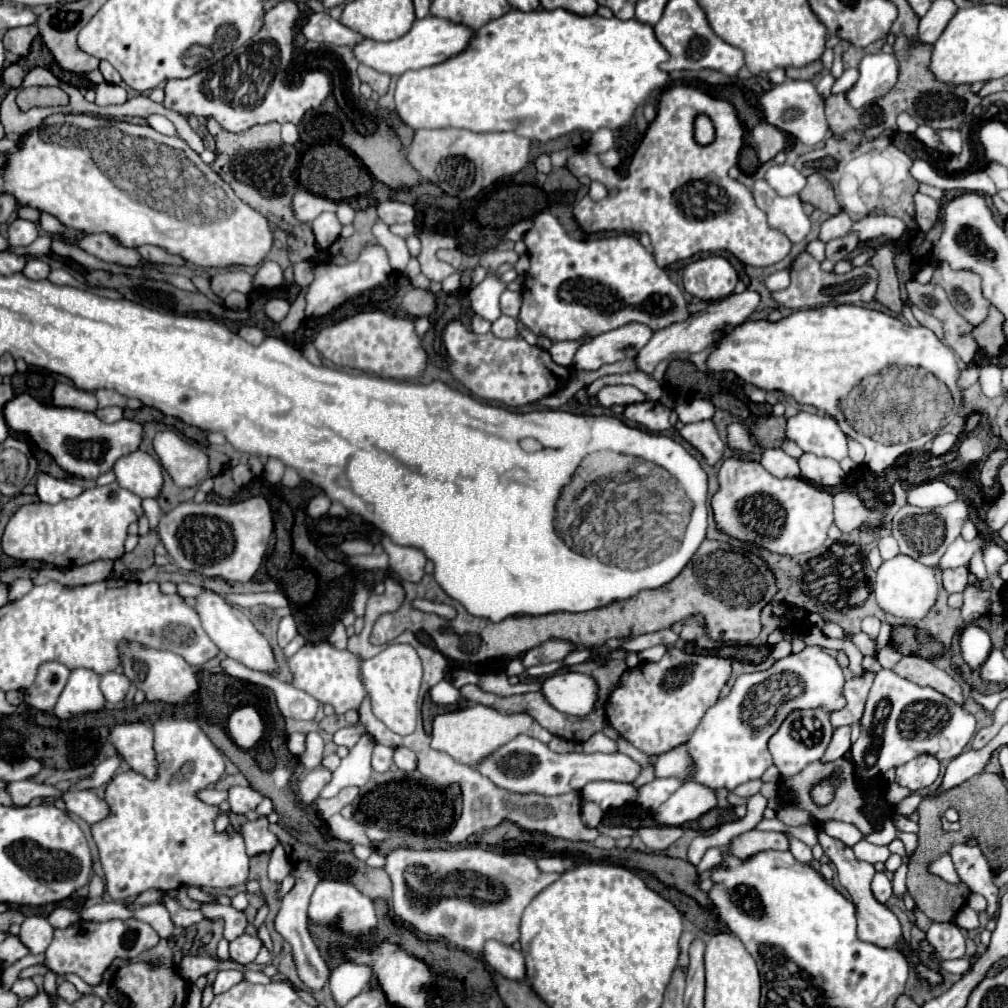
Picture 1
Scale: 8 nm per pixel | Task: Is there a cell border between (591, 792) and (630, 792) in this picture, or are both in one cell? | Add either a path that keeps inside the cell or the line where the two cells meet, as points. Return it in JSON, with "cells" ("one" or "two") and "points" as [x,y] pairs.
{"cells":"one","points":[[610,790]]}

